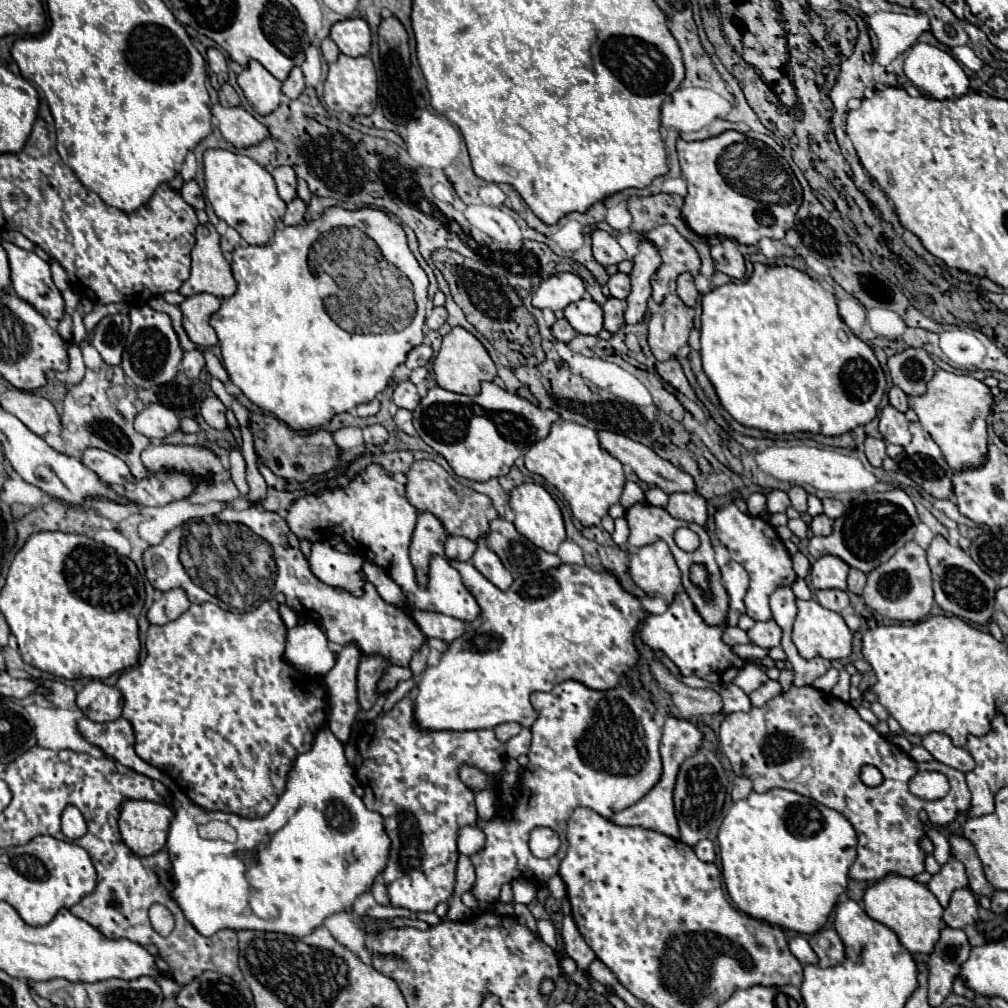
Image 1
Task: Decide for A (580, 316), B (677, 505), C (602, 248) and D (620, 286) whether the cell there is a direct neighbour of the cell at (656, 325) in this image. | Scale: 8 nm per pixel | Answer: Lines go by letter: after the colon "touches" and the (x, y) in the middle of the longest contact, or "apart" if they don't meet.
A: apart
B: apart
C: apart
D: apart

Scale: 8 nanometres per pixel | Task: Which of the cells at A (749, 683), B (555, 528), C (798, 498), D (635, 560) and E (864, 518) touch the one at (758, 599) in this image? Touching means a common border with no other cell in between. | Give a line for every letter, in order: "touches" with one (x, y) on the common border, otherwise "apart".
A: apart
B: apart
C: apart
D: apart
E: apart

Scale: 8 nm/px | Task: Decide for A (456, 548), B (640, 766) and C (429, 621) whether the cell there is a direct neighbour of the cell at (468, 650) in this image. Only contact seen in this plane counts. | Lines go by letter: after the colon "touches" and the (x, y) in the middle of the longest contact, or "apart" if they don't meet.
A: touches (460, 561)
B: touches (559, 683)
C: touches (460, 636)

